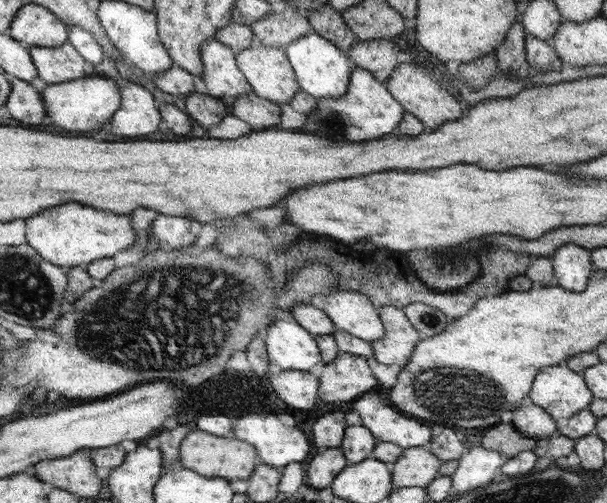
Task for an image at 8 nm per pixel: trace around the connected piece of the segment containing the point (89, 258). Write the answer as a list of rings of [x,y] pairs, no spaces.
[[[65,203],[51,211],[25,219],[27,243],[35,248],[43,259],[50,260],[63,269],[81,267],[86,270],[91,262],[112,258],[117,251],[125,251],[137,241],[137,231],[131,227],[129,215],[115,215],[109,211],[97,211],[79,203]]]

